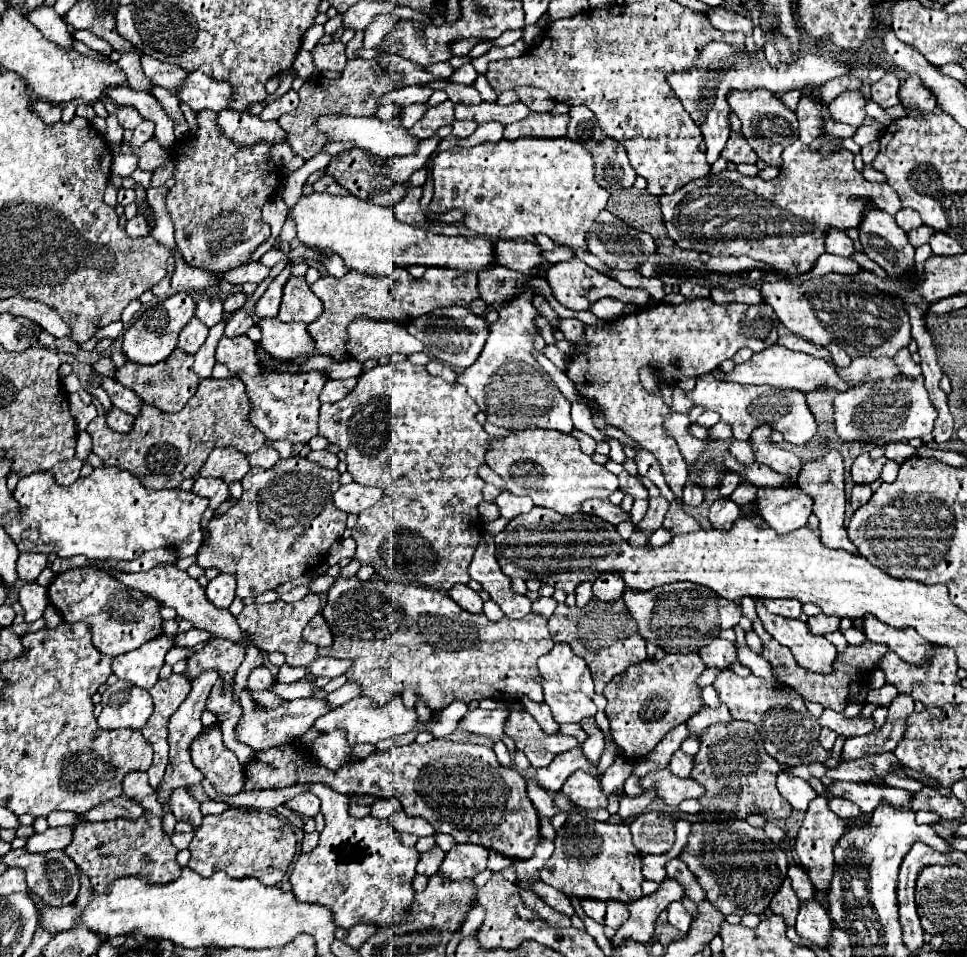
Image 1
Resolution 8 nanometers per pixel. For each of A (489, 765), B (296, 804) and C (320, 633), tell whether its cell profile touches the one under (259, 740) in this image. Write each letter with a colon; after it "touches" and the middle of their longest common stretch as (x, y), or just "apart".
A: touches (275, 747)
B: apart
C: apart

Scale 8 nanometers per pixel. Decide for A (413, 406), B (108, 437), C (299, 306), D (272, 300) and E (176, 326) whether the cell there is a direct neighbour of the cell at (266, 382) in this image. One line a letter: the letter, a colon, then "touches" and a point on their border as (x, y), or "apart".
A: touches (317, 419)
B: touches (249, 407)
C: apart
D: apart
E: apart

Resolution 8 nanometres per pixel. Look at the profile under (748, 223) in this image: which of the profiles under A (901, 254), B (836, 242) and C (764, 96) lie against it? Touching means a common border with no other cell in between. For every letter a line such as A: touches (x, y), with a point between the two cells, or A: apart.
A: touches (882, 209)
B: touches (824, 235)
C: touches (783, 150)

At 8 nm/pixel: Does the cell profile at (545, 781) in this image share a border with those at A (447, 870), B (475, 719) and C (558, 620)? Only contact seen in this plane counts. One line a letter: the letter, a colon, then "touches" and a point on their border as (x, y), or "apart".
A: apart
B: apart
C: apart

